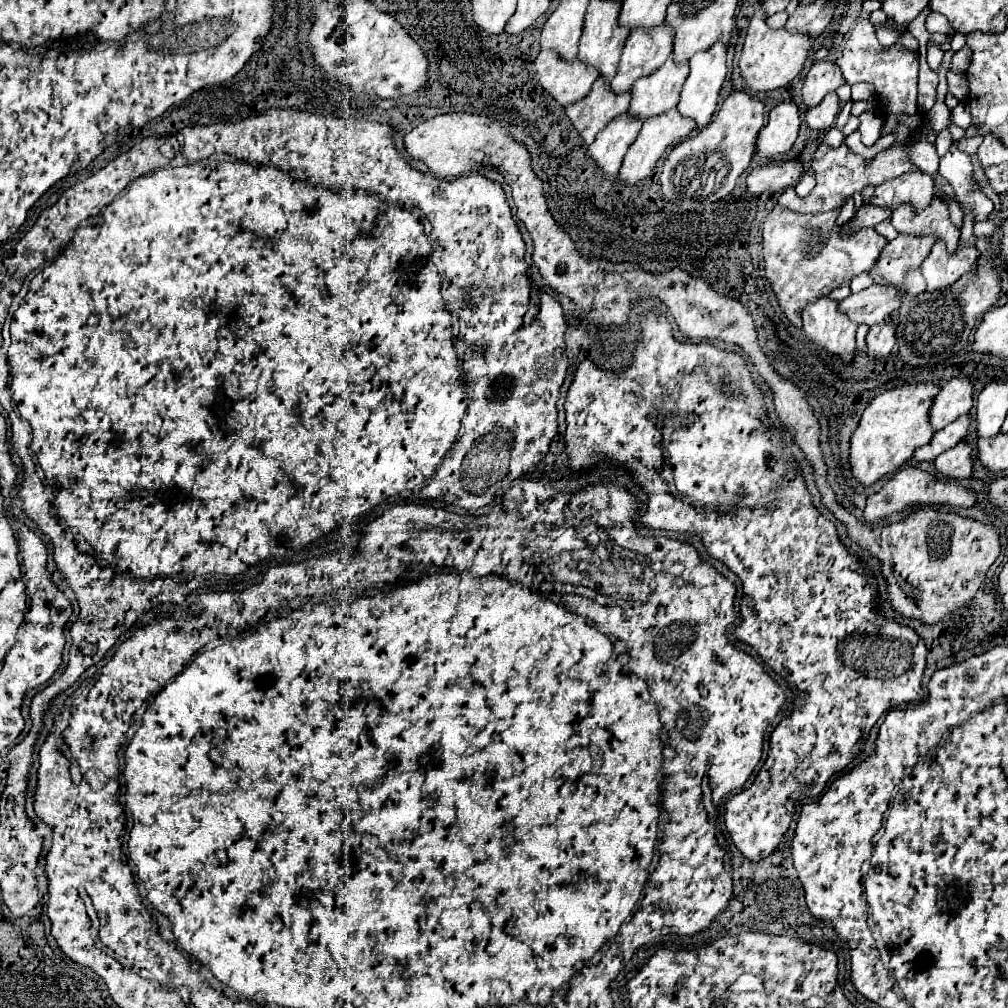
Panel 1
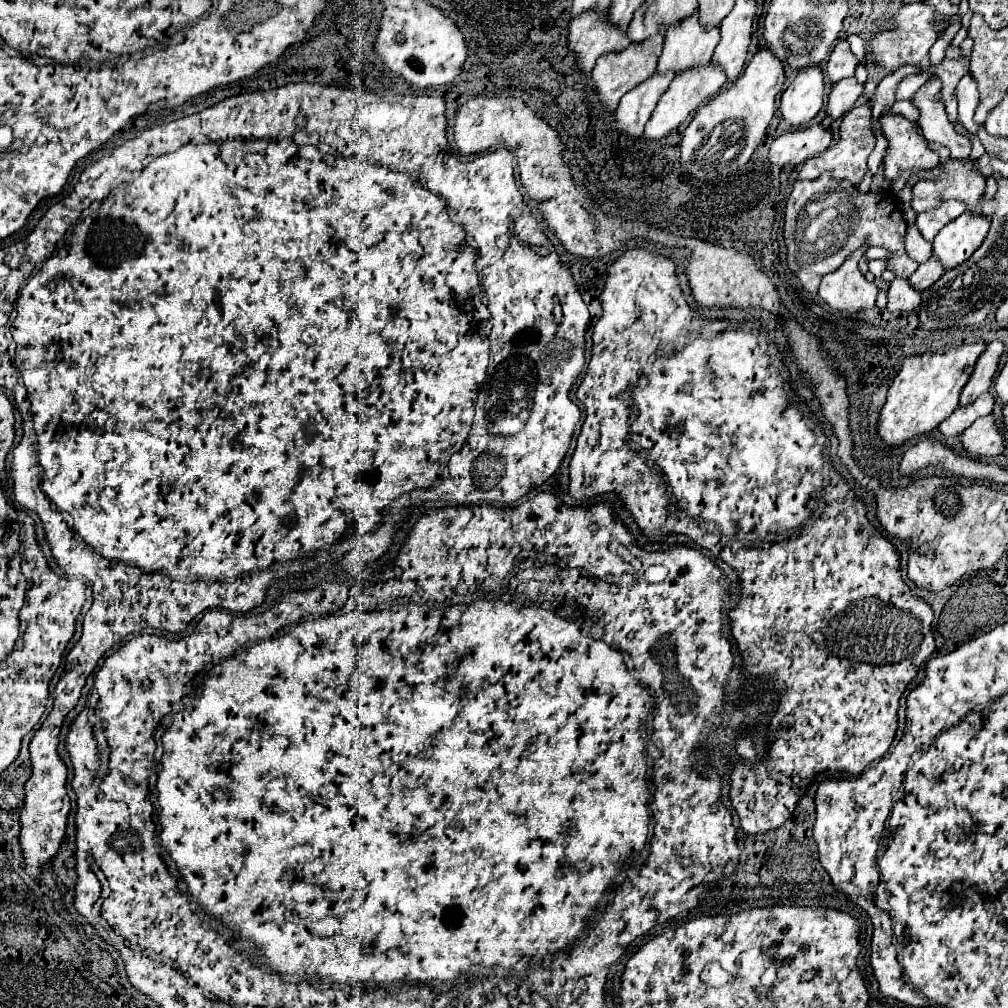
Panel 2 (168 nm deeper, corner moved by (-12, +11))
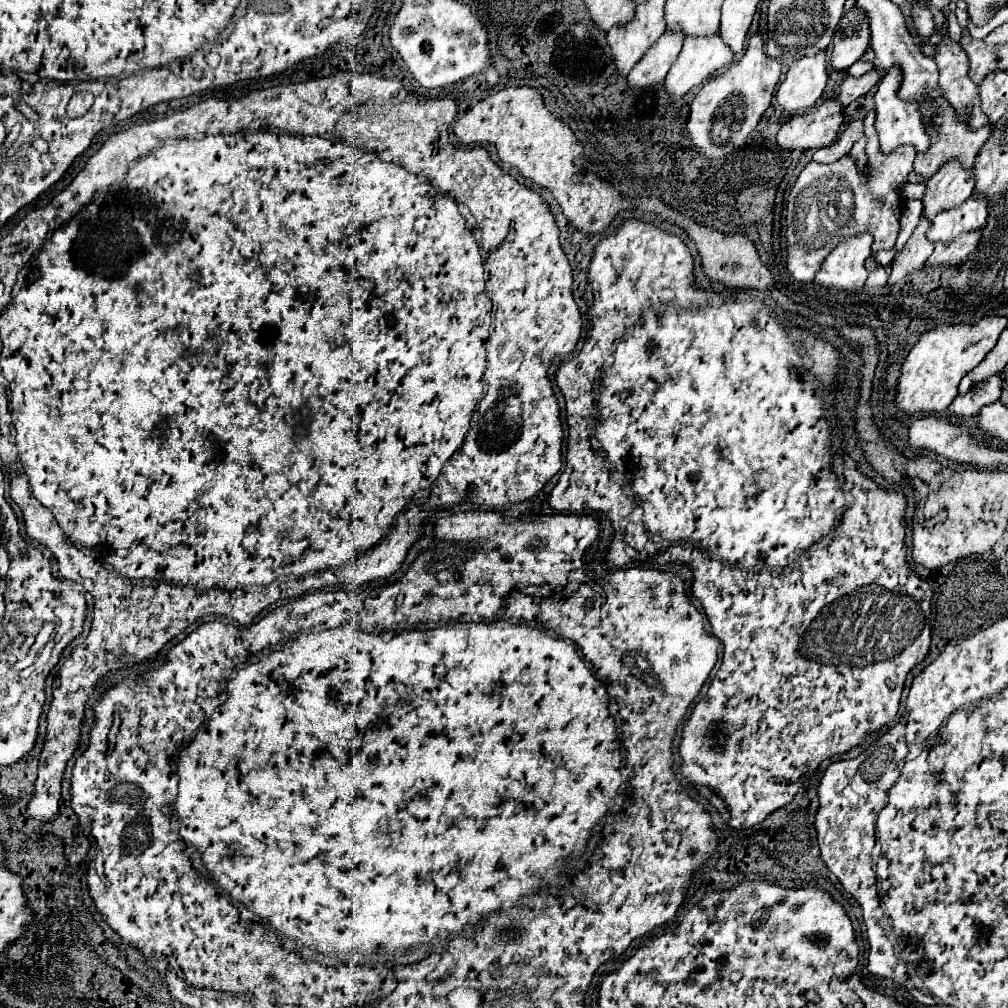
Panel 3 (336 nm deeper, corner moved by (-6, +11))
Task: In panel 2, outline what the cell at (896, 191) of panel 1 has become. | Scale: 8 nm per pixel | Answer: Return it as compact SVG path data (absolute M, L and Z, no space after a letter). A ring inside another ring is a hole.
M883 113L881 123L889 143L885 155L885 179L895 181L899 173L911 169L933 169L939 165L939 155L927 147L925 139L915 131L915 123L891 113Z

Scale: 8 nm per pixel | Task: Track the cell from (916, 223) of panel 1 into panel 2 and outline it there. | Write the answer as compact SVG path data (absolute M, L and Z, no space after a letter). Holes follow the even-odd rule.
M945 161L947 171L937 181L917 181L913 185L913 201L911 207L917 213L933 211L943 201L957 199L967 205L967 211L975 211L975 207L983 199L985 177L973 171L973 163L969 161Z

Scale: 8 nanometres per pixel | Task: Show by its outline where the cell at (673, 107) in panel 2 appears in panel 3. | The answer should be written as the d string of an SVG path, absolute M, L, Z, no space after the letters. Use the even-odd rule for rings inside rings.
M715 33L711 37L687 37L679 57L675 59L675 63L671 65L671 69L665 77L665 89L671 95L671 99L679 101L679 99L683 99L683 95L689 93L689 89L693 89L693 87L701 85L703 81L711 79L715 73L729 67L731 63L733 63L733 51L721 39L719 33Z

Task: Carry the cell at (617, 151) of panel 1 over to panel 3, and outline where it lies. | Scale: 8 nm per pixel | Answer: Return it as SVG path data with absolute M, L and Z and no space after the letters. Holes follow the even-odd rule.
M679 29L665 31L655 45L641 57L641 61L631 69L627 81L631 87L649 87L657 81L663 81L669 67L677 59L681 45L683 45L683 33Z

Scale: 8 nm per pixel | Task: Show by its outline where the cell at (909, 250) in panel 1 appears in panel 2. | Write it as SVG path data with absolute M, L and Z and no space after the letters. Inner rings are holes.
M945 201L945 205L935 209L933 213L917 215L915 225L917 225L919 233L925 237L925 241L933 241L933 237L939 233L939 229L943 229L949 221L959 217L963 211L965 211L965 205L961 205L961 201Z

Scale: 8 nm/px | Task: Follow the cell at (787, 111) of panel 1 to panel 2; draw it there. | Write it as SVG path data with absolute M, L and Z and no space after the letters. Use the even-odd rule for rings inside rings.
M805 67L781 95L781 115L791 127L807 125L823 107L823 75L821 69Z

